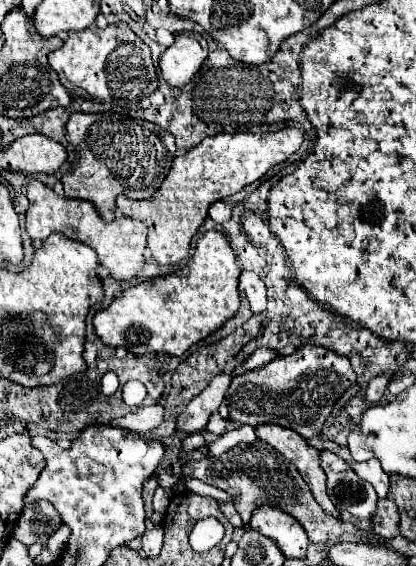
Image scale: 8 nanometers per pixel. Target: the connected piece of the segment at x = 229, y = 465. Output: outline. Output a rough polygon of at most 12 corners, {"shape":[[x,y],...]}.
{"shape":[[261,439],[187,461],[229,493],[245,527],[257,507],[295,517],[313,543],[367,531],[319,509],[297,467]]}

